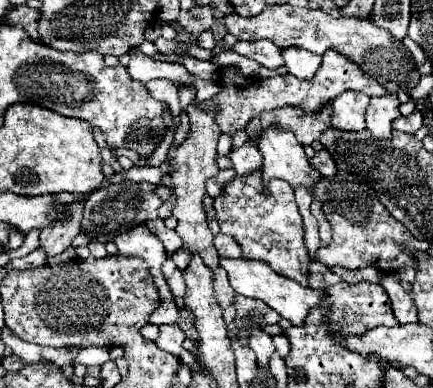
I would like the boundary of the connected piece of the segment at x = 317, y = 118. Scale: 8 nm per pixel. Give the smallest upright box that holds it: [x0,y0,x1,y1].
[245,103,331,145]

